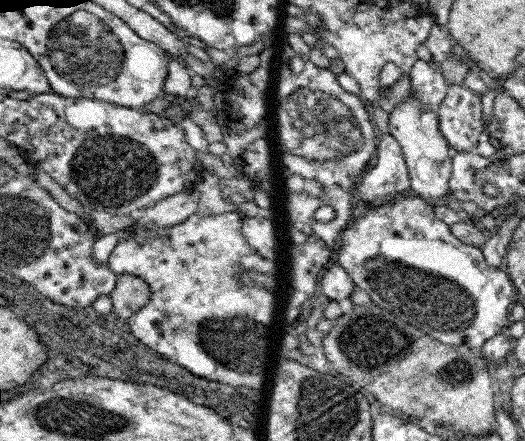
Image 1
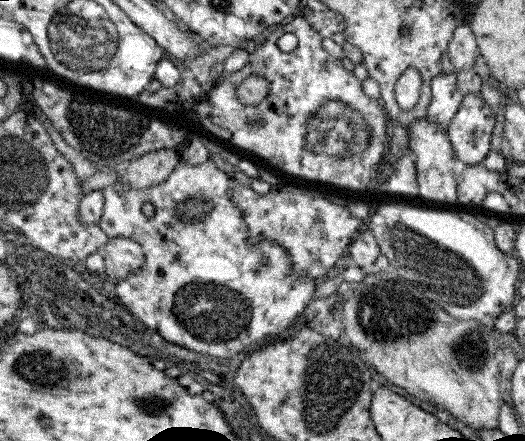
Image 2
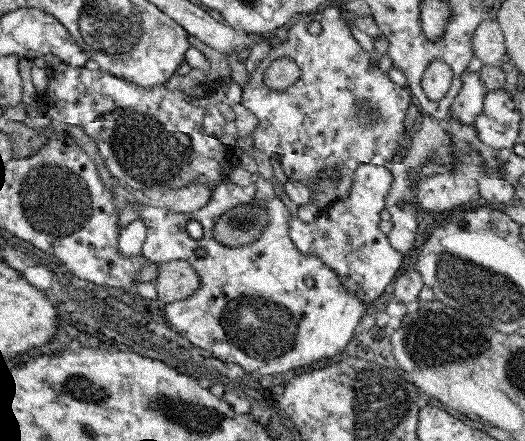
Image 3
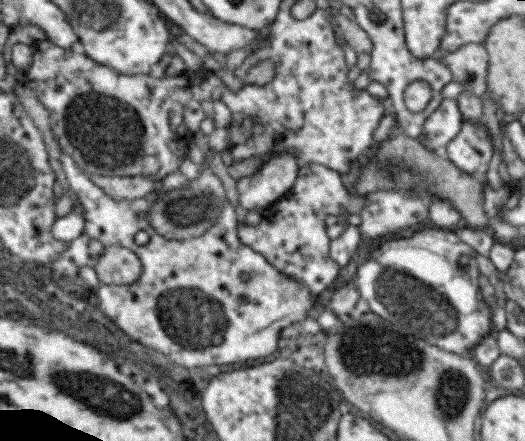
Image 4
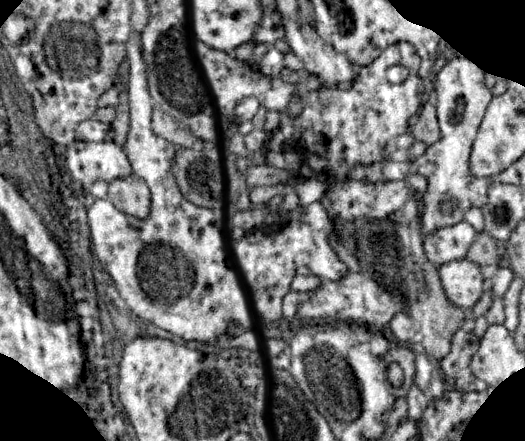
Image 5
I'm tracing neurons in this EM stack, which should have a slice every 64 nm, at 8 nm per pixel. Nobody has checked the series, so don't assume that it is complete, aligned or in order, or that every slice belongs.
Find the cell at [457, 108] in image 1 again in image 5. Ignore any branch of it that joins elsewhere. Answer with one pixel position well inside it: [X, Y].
[463, 281]

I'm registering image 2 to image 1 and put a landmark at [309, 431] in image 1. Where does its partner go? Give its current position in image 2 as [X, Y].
[316, 401]

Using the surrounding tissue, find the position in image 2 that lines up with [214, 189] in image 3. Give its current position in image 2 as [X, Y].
[168, 166]

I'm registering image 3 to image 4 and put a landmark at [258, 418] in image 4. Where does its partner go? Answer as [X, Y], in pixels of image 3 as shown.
[334, 419]

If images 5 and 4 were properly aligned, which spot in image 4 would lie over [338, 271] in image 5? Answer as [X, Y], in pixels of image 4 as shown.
[361, 204]

